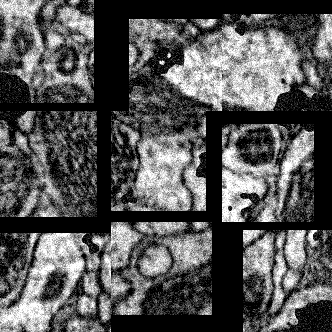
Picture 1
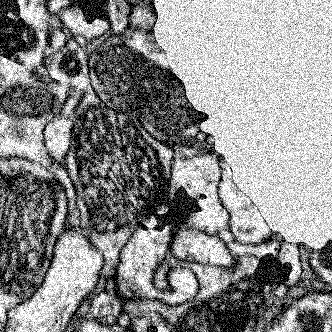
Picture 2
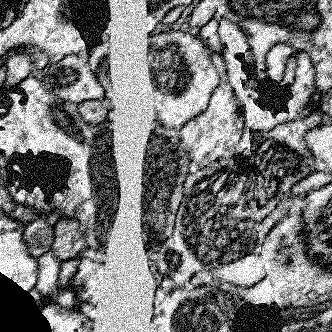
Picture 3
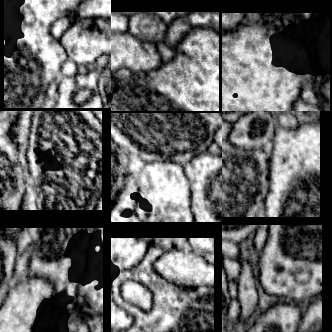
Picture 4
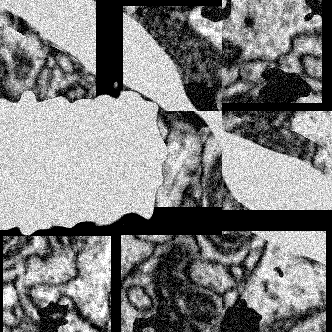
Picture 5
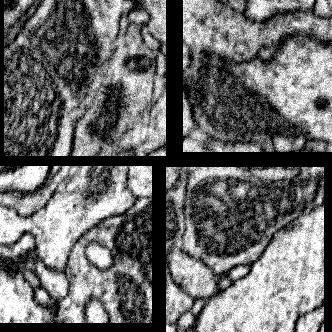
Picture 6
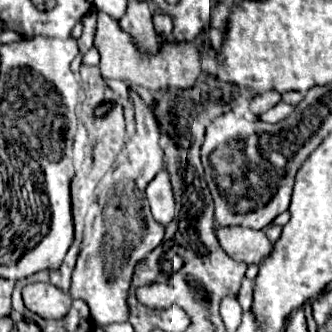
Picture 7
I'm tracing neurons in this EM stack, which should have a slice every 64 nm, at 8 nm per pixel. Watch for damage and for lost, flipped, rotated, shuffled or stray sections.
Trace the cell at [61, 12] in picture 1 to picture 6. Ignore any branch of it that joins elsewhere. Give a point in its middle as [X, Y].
[190, 15]

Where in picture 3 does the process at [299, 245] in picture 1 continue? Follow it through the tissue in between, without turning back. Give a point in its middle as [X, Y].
[203, 9]

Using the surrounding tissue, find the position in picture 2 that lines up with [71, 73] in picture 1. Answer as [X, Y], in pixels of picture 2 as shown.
[70, 72]

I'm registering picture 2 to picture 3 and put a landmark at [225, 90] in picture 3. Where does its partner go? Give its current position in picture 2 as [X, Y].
[218, 226]

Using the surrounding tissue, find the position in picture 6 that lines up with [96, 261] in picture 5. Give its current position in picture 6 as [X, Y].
[80, 200]

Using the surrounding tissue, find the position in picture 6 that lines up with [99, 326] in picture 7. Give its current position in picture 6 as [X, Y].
[39, 267]

